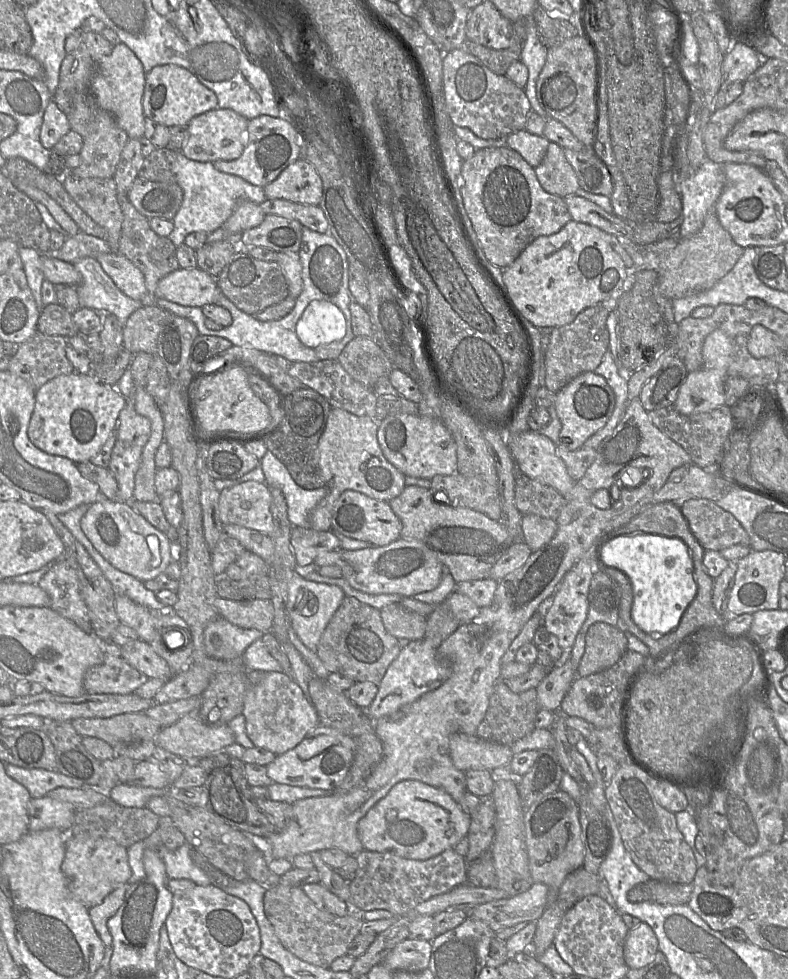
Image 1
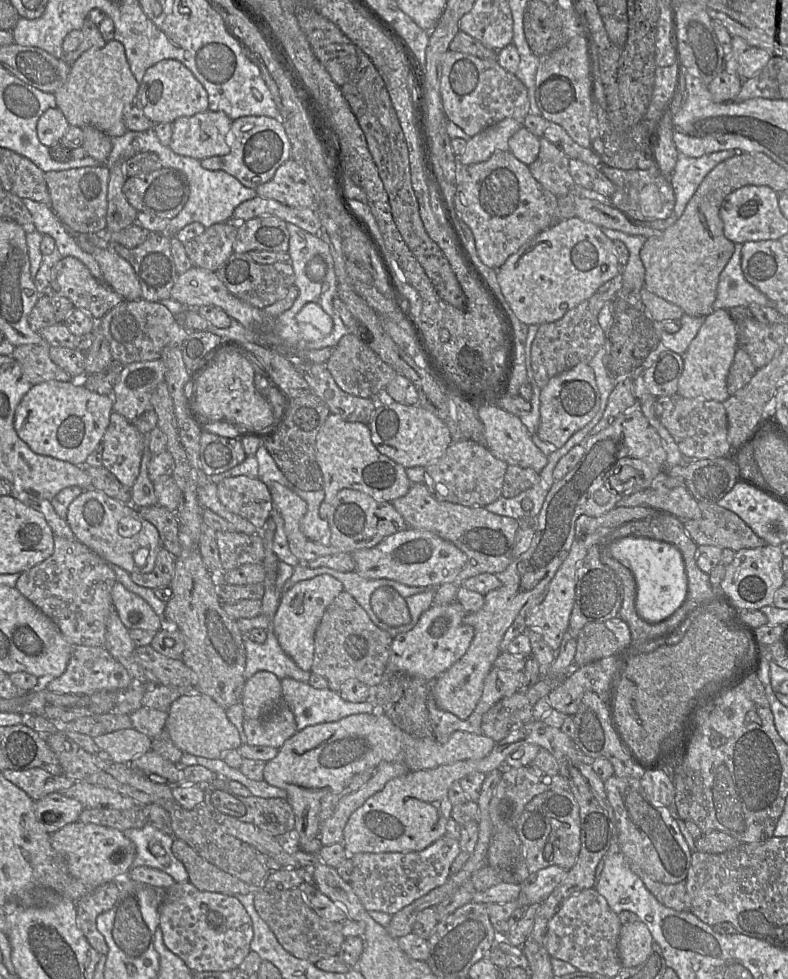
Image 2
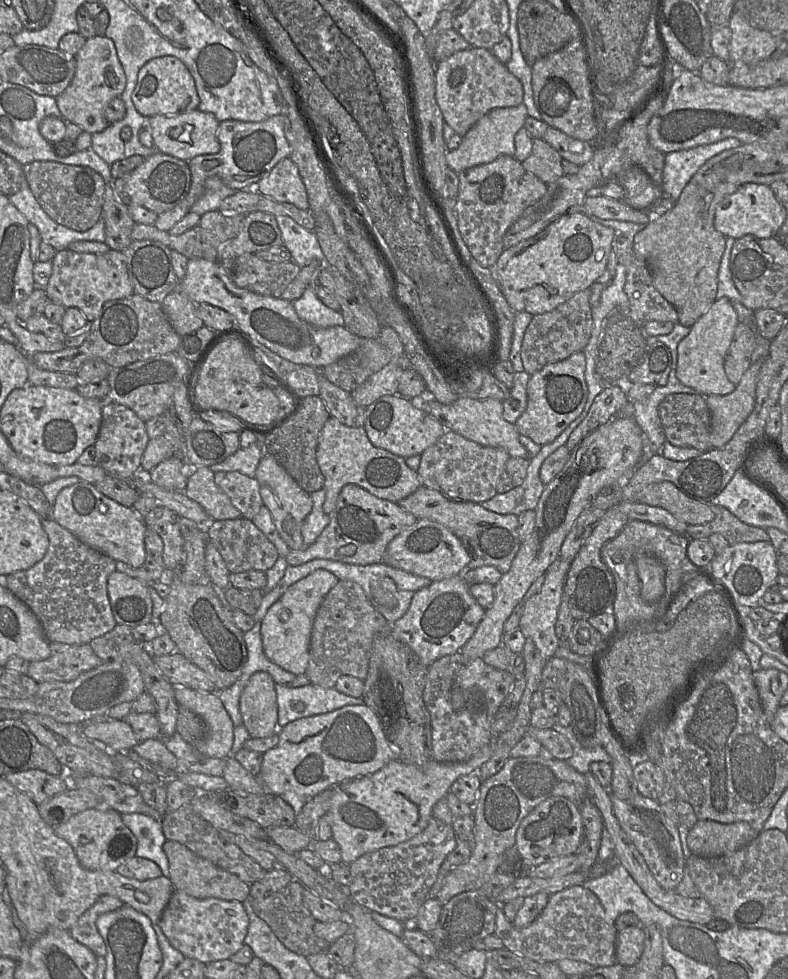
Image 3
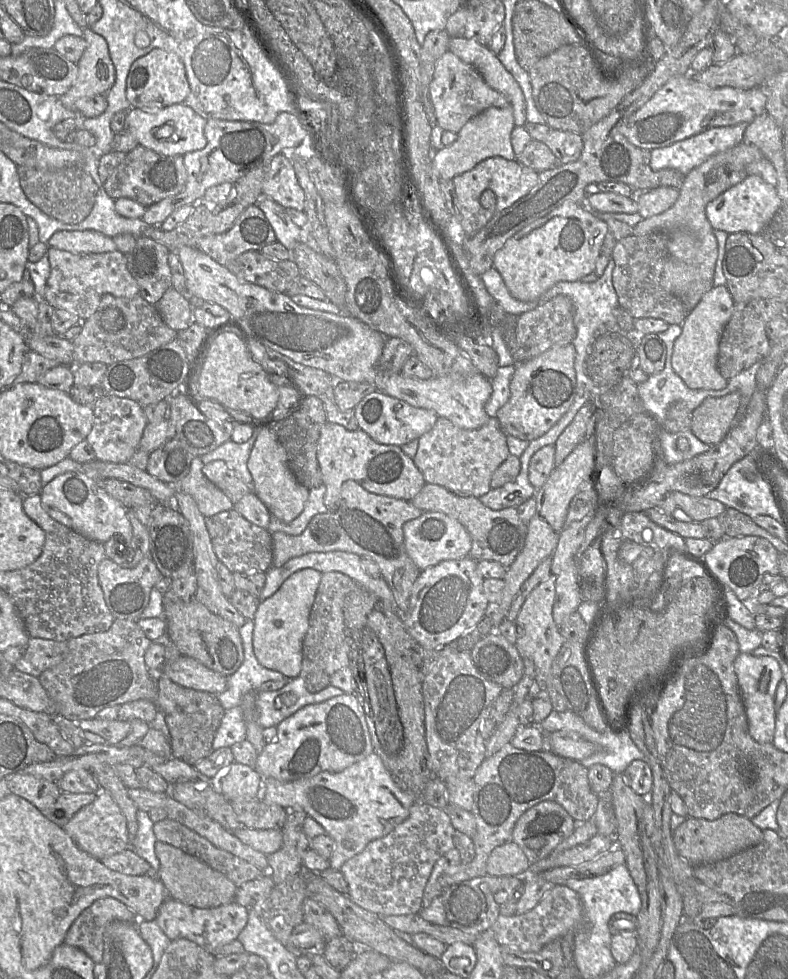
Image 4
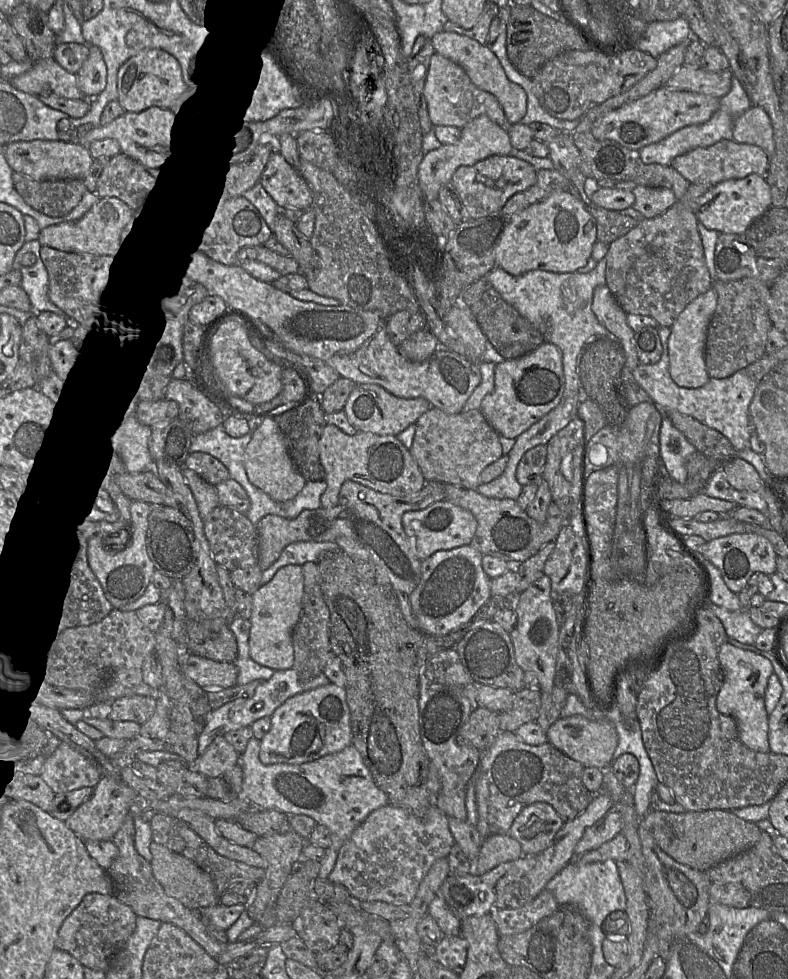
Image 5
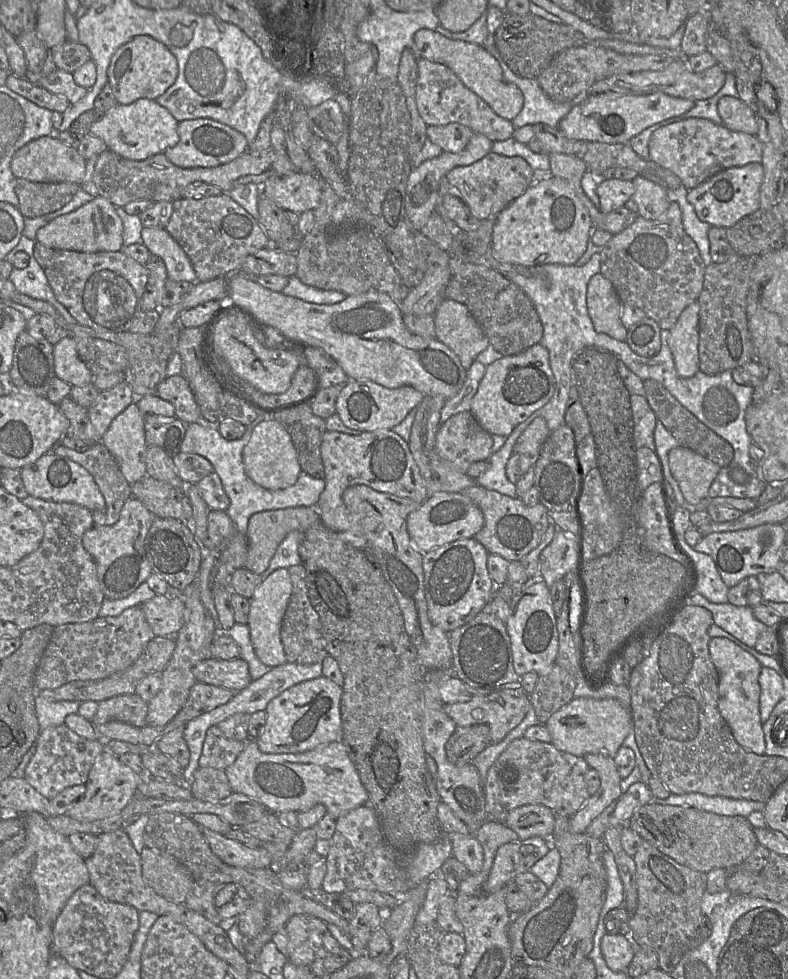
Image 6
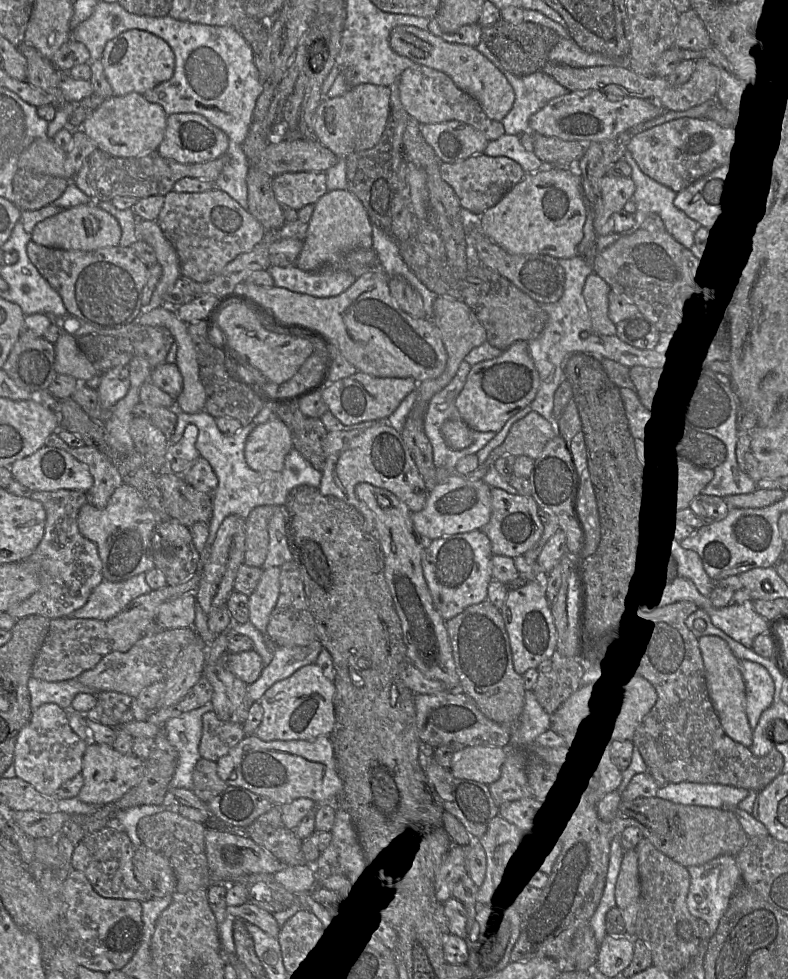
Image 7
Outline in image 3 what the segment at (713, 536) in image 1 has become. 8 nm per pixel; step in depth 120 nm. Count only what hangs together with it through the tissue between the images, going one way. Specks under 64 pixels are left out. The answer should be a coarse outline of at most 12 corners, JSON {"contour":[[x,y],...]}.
{"contour":[[710,505],[715,518],[688,525],[686,536],[719,533],[730,544],[768,542],[765,529],[748,525],[727,508]]}

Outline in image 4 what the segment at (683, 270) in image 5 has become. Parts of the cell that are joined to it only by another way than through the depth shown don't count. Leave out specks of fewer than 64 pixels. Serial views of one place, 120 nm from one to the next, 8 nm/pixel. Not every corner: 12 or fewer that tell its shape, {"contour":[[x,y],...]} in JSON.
{"contour":[[629,235],[613,248],[612,284],[632,318],[681,325],[660,285],[668,236]]}

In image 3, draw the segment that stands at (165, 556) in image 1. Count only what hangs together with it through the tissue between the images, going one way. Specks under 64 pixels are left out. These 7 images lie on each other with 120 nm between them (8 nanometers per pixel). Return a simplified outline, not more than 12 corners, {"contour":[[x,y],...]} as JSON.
{"contour":[[81,480],[51,518],[132,568],[145,562],[147,526],[133,508]]}

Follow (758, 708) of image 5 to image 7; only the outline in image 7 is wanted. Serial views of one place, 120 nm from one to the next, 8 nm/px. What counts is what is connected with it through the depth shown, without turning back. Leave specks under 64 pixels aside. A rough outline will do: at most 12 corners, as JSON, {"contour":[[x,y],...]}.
{"contour":[[721,637],[698,642],[709,697],[730,738],[749,748],[740,660]]}

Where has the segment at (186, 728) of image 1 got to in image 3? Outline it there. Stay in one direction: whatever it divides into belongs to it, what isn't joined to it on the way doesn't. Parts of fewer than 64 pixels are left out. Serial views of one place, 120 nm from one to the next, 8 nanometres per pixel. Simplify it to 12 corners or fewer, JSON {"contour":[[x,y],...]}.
{"contour":[[175,687],[204,722],[204,757],[229,756],[234,725],[217,692]]}

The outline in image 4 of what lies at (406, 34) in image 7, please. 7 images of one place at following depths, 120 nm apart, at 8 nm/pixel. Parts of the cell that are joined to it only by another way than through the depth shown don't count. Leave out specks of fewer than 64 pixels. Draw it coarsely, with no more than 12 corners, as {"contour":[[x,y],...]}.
{"contour":[[451,37],[449,51],[508,98],[515,126],[526,104],[513,75],[488,46]]}

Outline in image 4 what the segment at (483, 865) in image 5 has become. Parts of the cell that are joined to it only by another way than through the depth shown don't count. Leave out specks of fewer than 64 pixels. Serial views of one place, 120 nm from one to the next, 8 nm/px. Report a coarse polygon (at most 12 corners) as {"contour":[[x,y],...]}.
{"contour":[[510,841],[493,849],[487,875],[523,876],[530,865]]}

